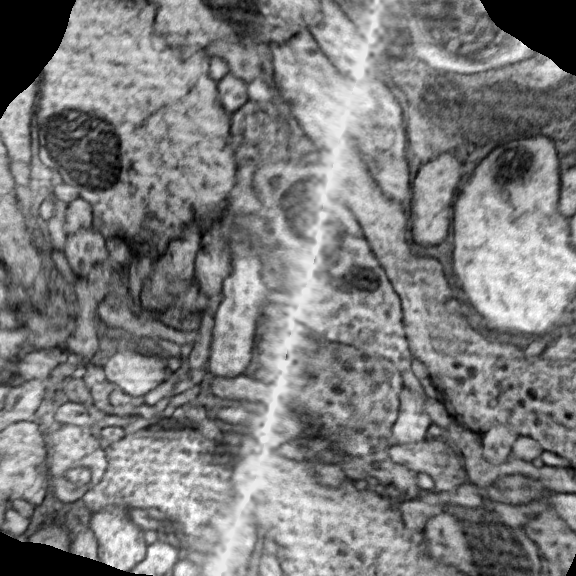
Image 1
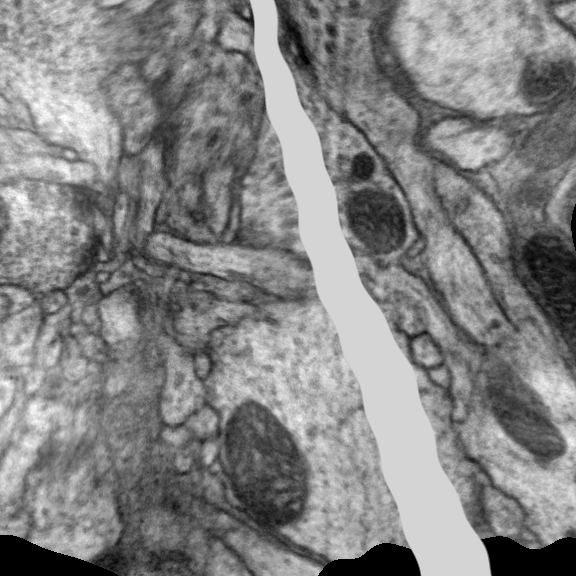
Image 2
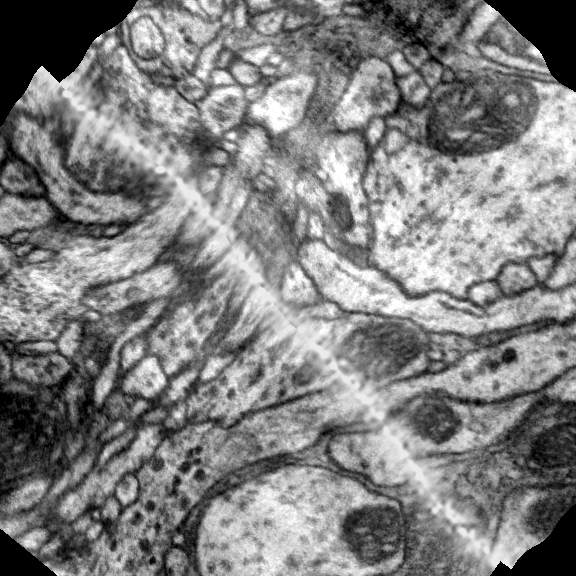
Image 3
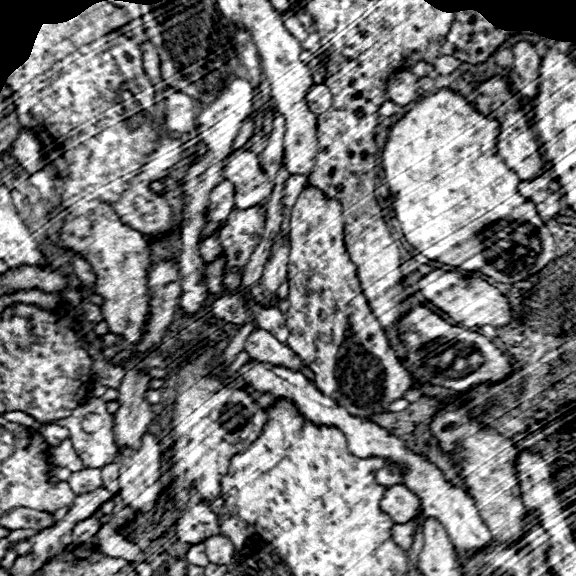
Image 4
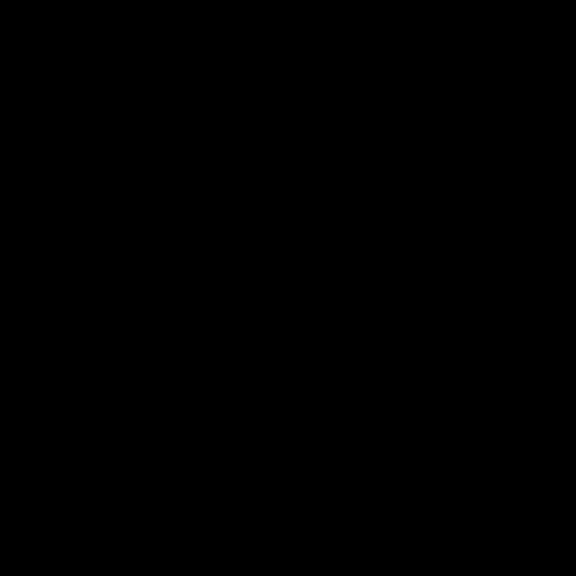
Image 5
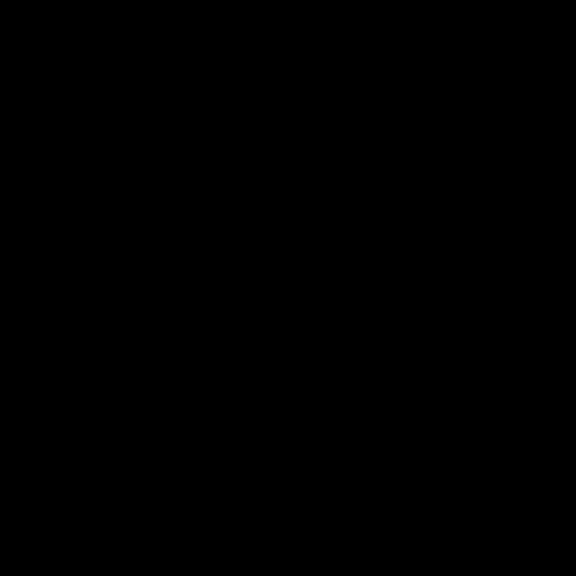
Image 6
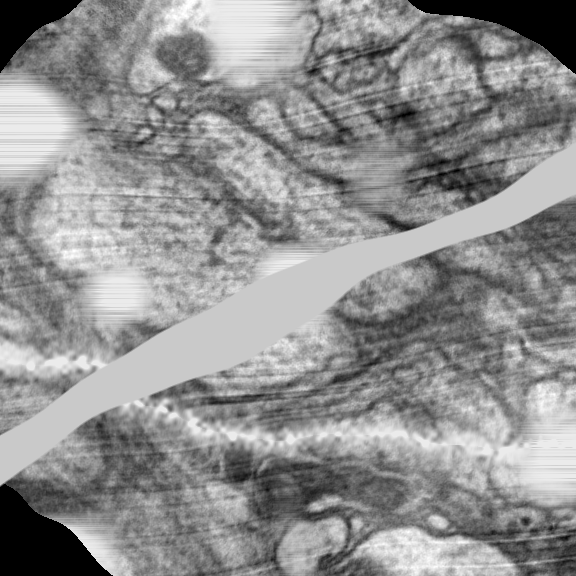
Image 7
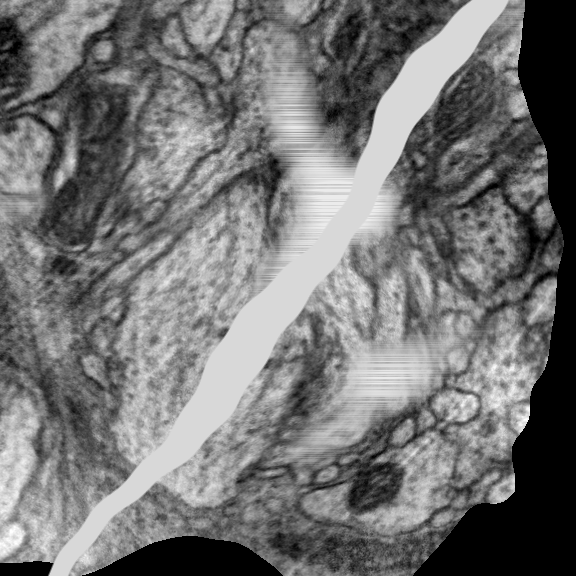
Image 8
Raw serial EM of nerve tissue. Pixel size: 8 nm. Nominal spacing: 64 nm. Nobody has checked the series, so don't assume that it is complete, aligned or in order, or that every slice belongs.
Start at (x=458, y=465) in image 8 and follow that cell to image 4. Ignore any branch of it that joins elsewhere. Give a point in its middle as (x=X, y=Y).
(x=21, y=482)

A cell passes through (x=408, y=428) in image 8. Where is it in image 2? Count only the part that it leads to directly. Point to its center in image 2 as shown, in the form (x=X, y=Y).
(x=43, y=413)

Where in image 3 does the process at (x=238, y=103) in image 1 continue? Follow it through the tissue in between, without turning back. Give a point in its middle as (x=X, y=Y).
(x=514, y=278)

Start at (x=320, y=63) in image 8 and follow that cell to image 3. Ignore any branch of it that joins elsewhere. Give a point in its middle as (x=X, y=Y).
(x=133, y=352)

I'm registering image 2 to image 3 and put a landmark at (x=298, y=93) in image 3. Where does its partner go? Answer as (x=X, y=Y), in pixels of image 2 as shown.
(x=132, y=349)

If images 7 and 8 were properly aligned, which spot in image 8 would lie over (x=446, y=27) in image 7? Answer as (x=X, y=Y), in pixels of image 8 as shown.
(x=534, y=267)

